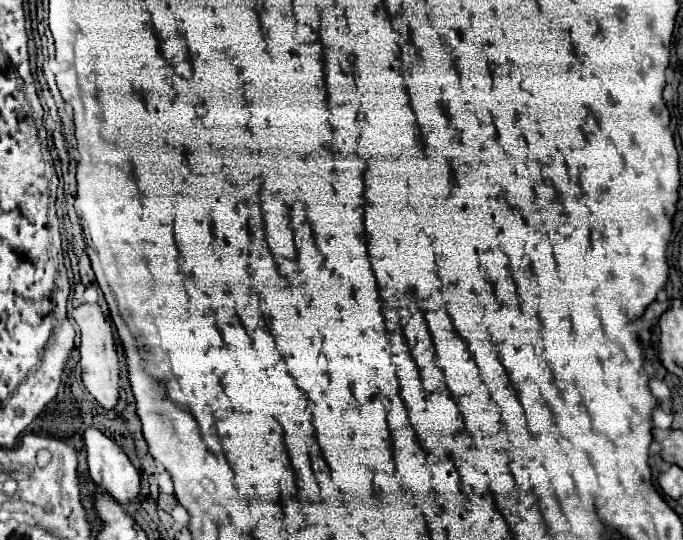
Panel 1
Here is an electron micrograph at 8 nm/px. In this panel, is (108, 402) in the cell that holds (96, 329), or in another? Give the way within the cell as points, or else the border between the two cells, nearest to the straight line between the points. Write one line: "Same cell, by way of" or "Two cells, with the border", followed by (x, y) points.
Same cell, by way of (98, 366)

